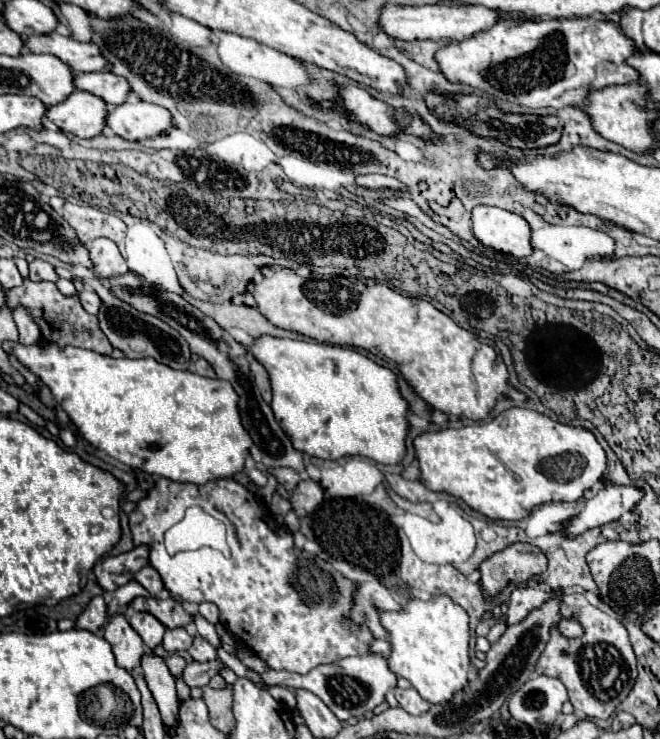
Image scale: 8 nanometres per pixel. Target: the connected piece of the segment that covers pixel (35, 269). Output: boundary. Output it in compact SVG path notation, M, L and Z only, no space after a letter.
M35 258L29 262L29 278L33 282L57 282L59 274L55 272L55 268L49 262Z

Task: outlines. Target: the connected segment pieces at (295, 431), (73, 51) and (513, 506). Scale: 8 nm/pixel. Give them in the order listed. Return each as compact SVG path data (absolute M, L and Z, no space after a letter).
M259 336L251 344L245 344L245 350L255 358L271 378L275 420L283 426L283 432L291 438L295 450L305 452L315 458L337 460L341 456L365 456L379 464L397 464L405 456L405 438L409 430L407 412L409 406L401 398L401 392L395 382L395 374L389 368L383 368L359 354L353 348L289 340L277 336Z
M57 32L31 36L23 40L25 48L35 54L53 54L65 62L73 72L99 72L105 68L105 58L95 44L83 44Z
M509 408L481 424L423 432L413 440L413 448L421 472L419 480L429 490L461 498L469 508L491 520L521 520L545 502L577 502L603 476L607 466L605 452L589 430L567 426L523 408Z

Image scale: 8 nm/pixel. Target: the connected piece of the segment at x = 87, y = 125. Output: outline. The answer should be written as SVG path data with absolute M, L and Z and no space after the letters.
M73 90L59 106L47 106L45 118L59 122L65 132L79 138L99 136L105 126L105 102L85 90Z

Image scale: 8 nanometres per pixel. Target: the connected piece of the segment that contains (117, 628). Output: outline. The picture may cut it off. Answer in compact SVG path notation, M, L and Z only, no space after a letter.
M123 614L113 616L105 626L105 640L111 644L117 666L131 672L141 664L141 656L145 654L145 644L139 634L129 626Z

